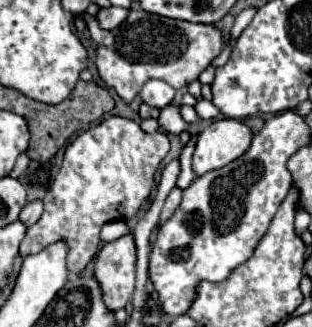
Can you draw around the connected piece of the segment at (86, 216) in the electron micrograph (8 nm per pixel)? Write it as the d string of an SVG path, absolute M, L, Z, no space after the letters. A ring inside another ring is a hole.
M110 116L78 134L66 148L62 166L44 198L42 218L28 228L20 244L20 256L42 252L46 246L66 240L68 272L80 274L100 250L100 228L112 220L128 222L150 198L154 174L168 150L170 140L164 132L148 134L140 124L122 116Z

